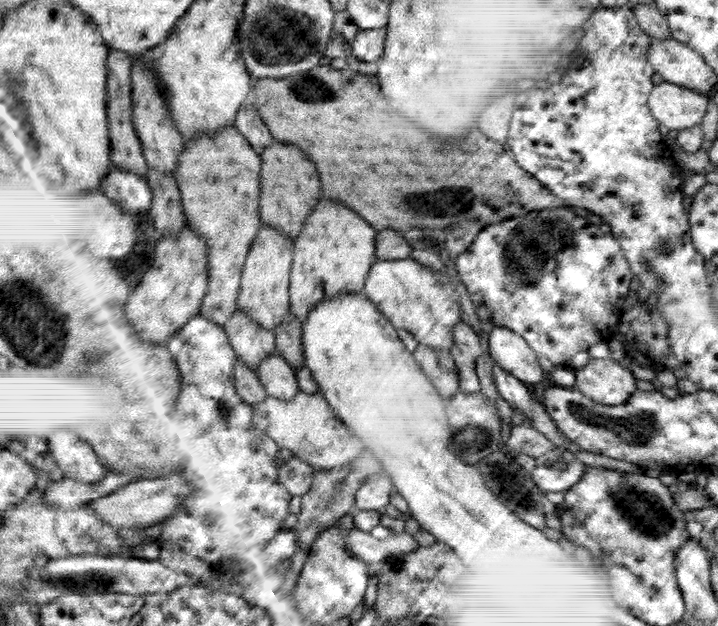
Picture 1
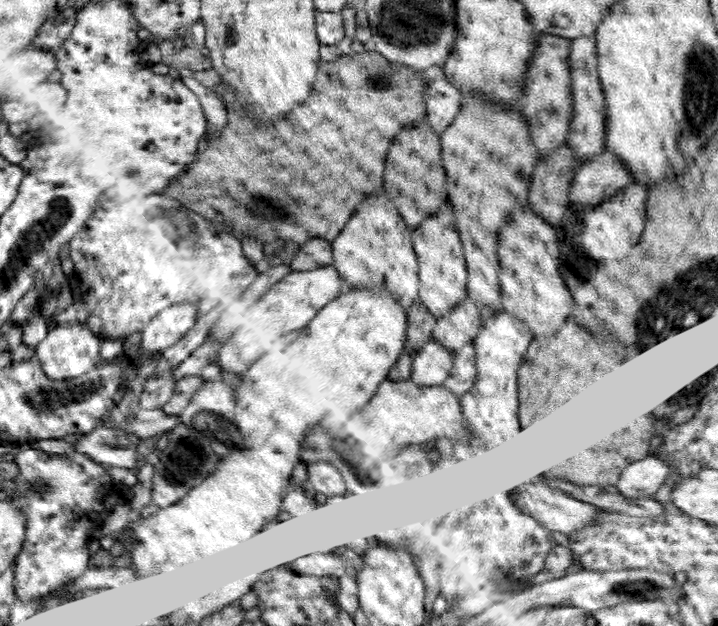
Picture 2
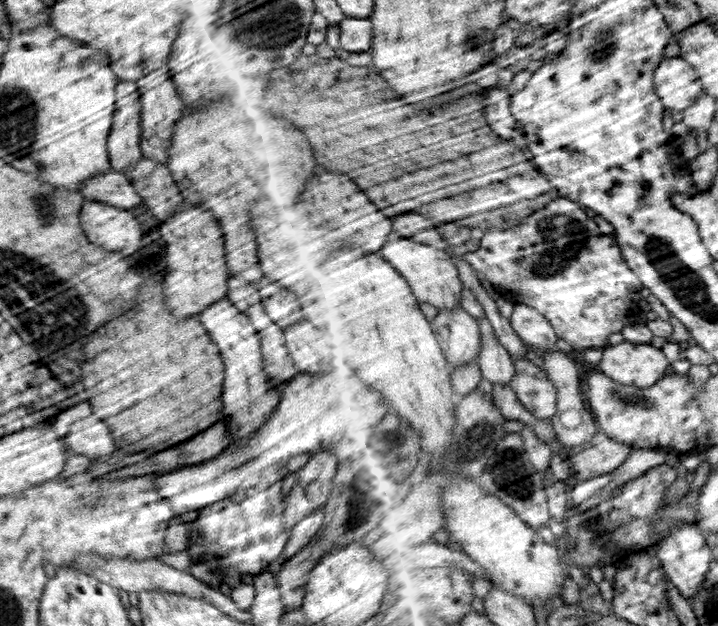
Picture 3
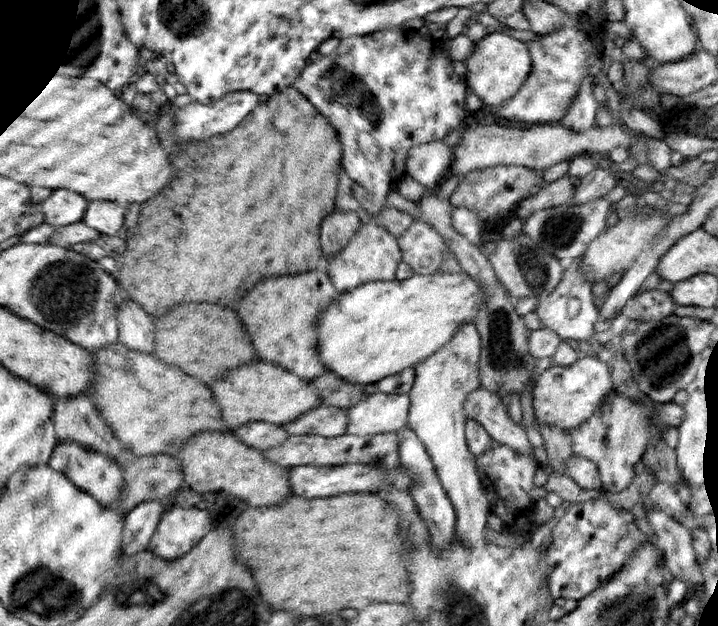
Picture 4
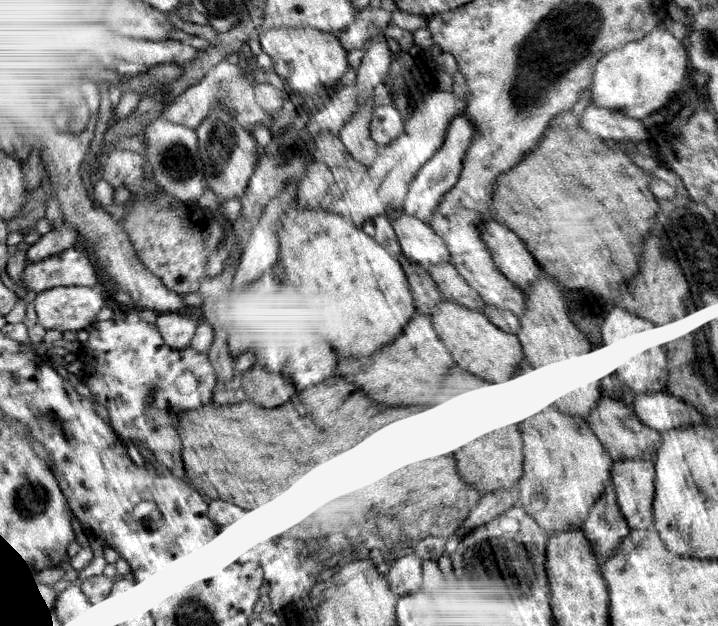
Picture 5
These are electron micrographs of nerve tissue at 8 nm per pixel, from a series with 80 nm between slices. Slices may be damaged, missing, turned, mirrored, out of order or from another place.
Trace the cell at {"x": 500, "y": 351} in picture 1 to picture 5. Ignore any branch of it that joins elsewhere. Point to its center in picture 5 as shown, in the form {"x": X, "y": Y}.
{"x": 177, "y": 330}

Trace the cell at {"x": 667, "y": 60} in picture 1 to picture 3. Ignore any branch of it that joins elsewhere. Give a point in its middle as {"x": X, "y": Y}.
{"x": 700, "y": 45}

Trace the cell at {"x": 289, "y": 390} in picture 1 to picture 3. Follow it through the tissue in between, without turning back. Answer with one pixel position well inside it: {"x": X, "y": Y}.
{"x": 312, "y": 351}

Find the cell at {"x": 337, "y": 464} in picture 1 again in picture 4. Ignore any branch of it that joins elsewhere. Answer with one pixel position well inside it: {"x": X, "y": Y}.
{"x": 444, "y": 378}

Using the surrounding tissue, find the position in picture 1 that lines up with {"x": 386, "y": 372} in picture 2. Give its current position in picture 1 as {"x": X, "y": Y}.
{"x": 316, "y": 377}

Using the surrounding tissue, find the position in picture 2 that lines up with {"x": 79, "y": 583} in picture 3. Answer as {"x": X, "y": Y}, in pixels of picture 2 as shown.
{"x": 641, "y": 606}

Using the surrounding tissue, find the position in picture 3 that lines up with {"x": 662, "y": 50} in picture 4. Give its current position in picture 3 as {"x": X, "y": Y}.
{"x": 695, "y": 511}

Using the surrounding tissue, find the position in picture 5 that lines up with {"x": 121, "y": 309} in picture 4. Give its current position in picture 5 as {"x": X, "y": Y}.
{"x": 492, "y": 513}

